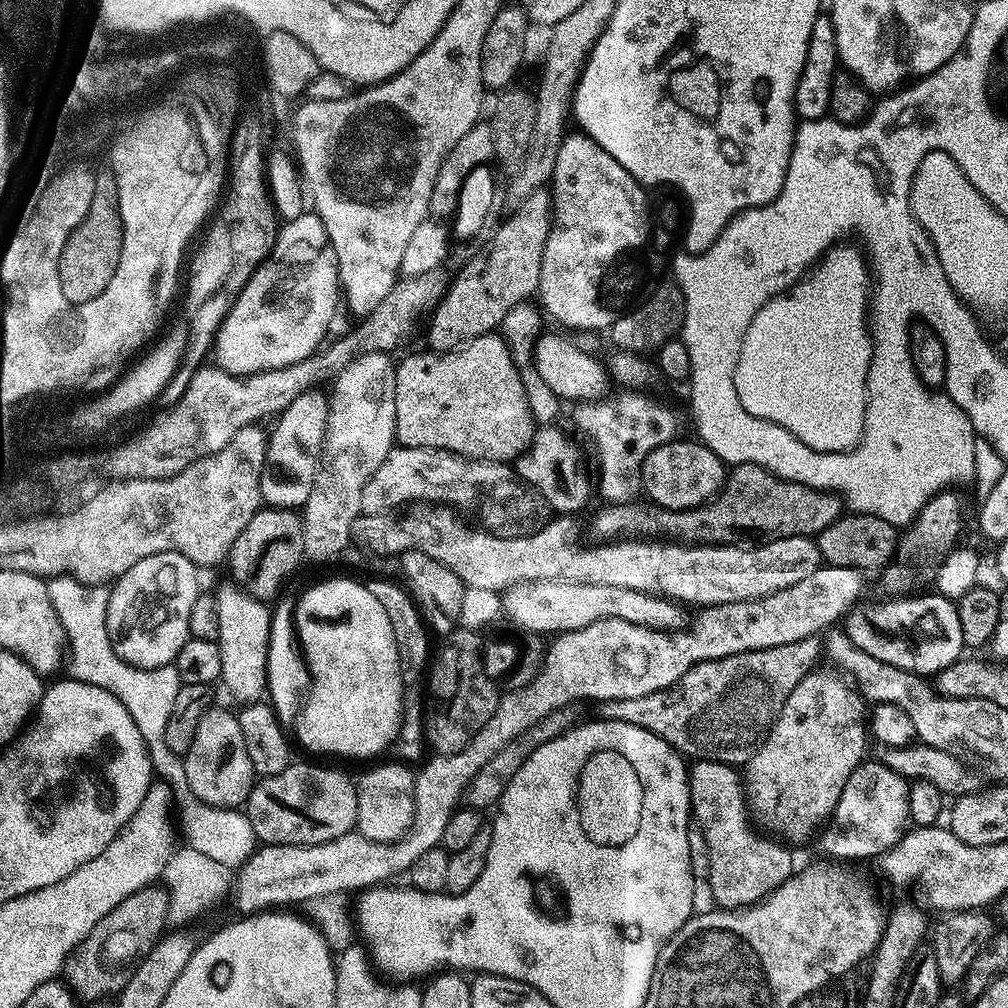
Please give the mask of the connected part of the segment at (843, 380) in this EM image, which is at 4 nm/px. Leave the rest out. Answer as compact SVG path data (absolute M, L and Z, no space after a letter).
M833 246L824 253L818 267L811 271L796 287L787 294L776 296L750 322L746 334L742 338L742 346L738 354L738 366L734 370L734 386L738 391L739 401L747 413L754 414L763 420L773 421L775 424L790 430L795 437L806 446L810 446L819 452L847 452L849 448L856 447L860 442L865 424L865 402L868 397L868 371L872 361L872 337L870 324L866 317L870 312L870 268L866 263L866 256L859 247L844 248L845 246Z

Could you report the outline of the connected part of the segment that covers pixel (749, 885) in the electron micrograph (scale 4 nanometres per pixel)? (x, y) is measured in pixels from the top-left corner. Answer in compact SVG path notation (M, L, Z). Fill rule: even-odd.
M713 760L695 761L688 770L688 789L692 803L691 819L700 827L702 834L706 834L706 847L710 850L710 870L706 887L712 891L712 896L720 903L717 905L721 909L731 910L759 904L775 888L782 886L782 882L788 880L794 871L792 856L787 852L789 849L783 843L762 835L750 823L742 776L733 765L716 764Z

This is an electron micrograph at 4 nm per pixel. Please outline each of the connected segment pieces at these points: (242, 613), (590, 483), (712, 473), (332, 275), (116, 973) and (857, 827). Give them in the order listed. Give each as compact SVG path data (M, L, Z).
M239 586L231 587L215 593L218 602L216 643L222 654L220 680L225 690L234 699L240 700L241 705L245 705L259 701L268 691L267 652L270 646L272 613L265 601L255 600Z
M540 426L532 438L532 444L514 461L516 473L524 483L535 488L541 501L553 508L556 514L576 514L594 496L594 480L588 477L584 456L576 444L560 429L560 426Z
M673 438L668 444L650 450L642 462L640 483L643 495L659 508L693 508L712 499L724 486L724 461L695 439L680 439Z
M305 214L287 221L276 233L276 244L271 255L257 266L241 291L235 293L217 330L215 363L235 376L249 376L255 372L278 370L279 367L301 362L325 343L324 335L336 316L339 304L342 304L340 267L323 221L315 214Z
M149 886L138 890L130 894L126 902L114 906L114 910L110 910L110 914L106 914L106 918L102 918L102 922L98 922L94 930L90 930L88 937L69 954L68 960L64 963L63 979L72 989L72 994L77 1001L91 1002L112 998L119 994L131 978L137 964L144 961L146 954L150 954L150 950L165 935L164 924L166 925L168 921L168 894L160 886Z
M883 762L859 764L854 774L850 774L846 786L842 786L842 798L838 798L838 806L832 811L827 825L828 833L824 836L827 855L856 862L852 860L864 860L867 856L880 858L889 852L904 837L910 824L908 785L909 781L894 774L894 770L890 770Z

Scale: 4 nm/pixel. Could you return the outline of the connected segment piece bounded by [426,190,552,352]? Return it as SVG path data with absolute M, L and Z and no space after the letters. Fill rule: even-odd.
M541 190L519 201L513 208L516 209L509 214L508 221L497 226L484 260L472 260L456 277L453 275L444 296L432 309L426 324L427 347L431 351L453 352L469 340L495 333L514 306L525 303L537 295L542 270L542 250L546 250L546 238L552 229L552 198L547 191Z

